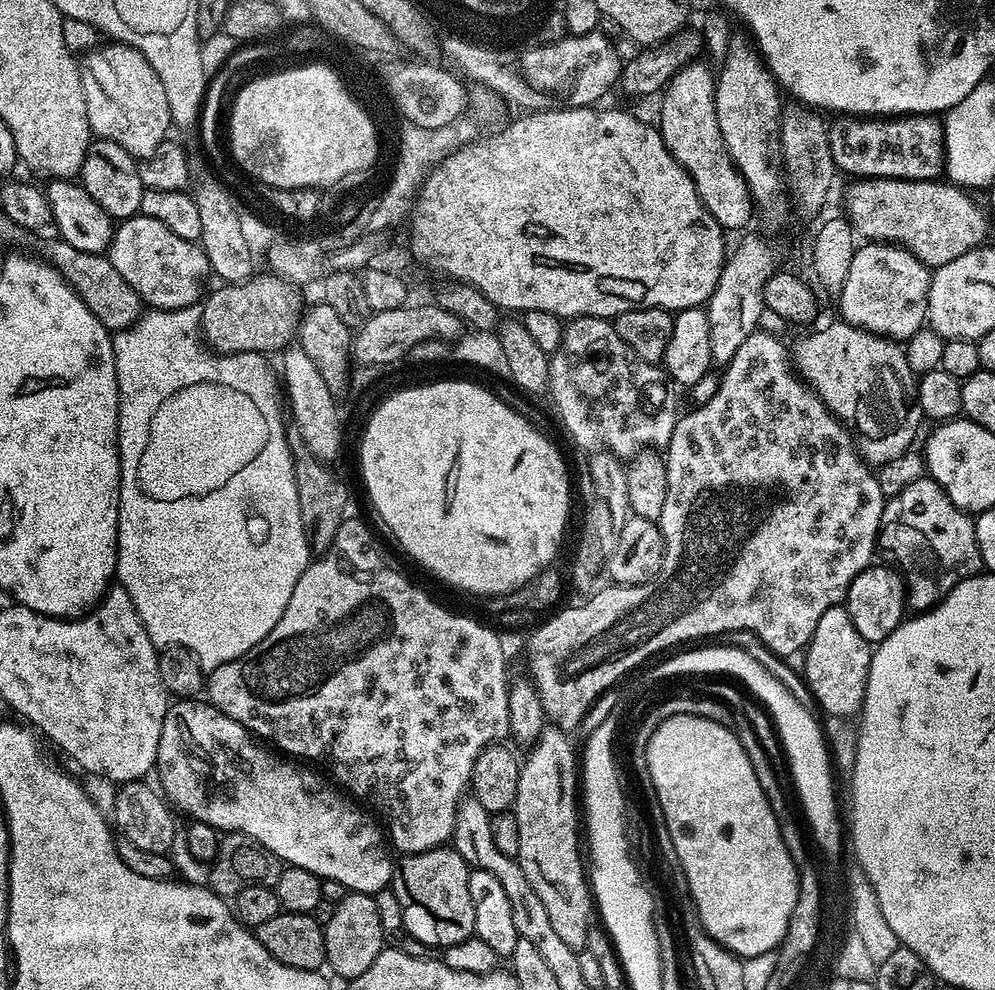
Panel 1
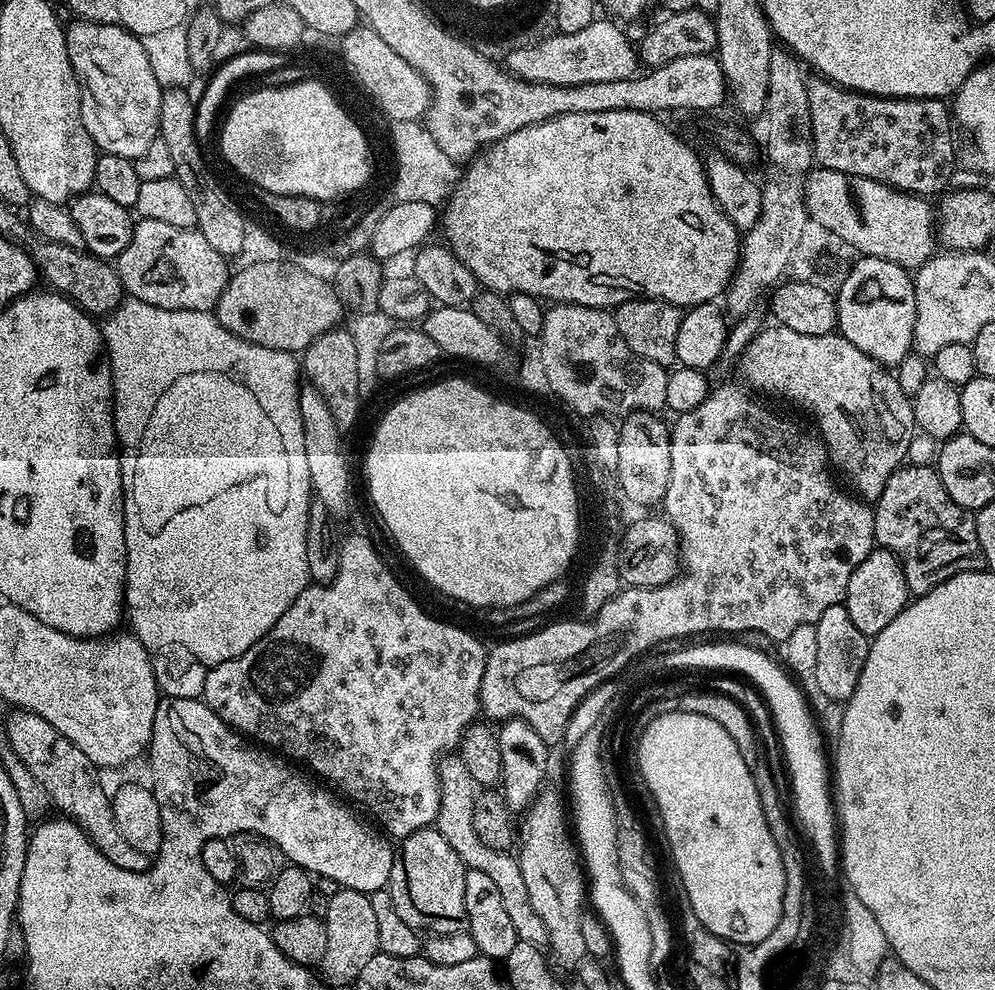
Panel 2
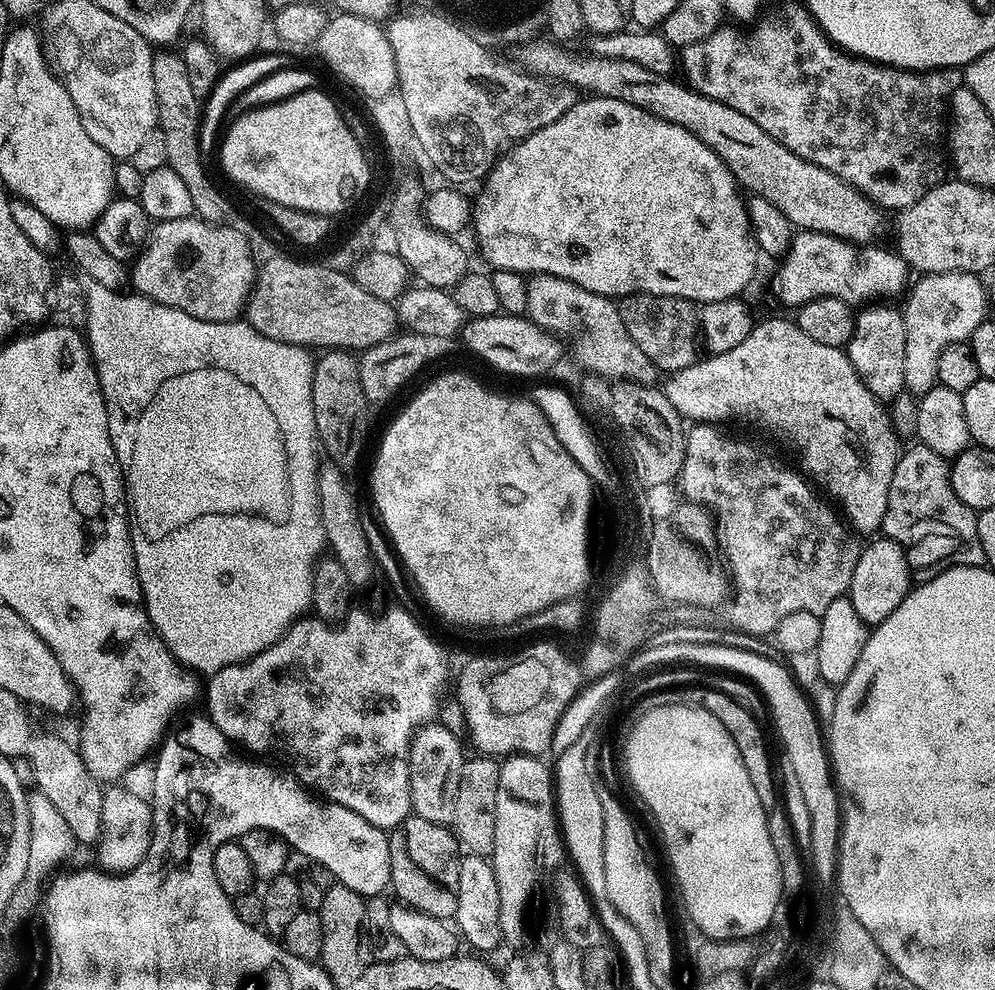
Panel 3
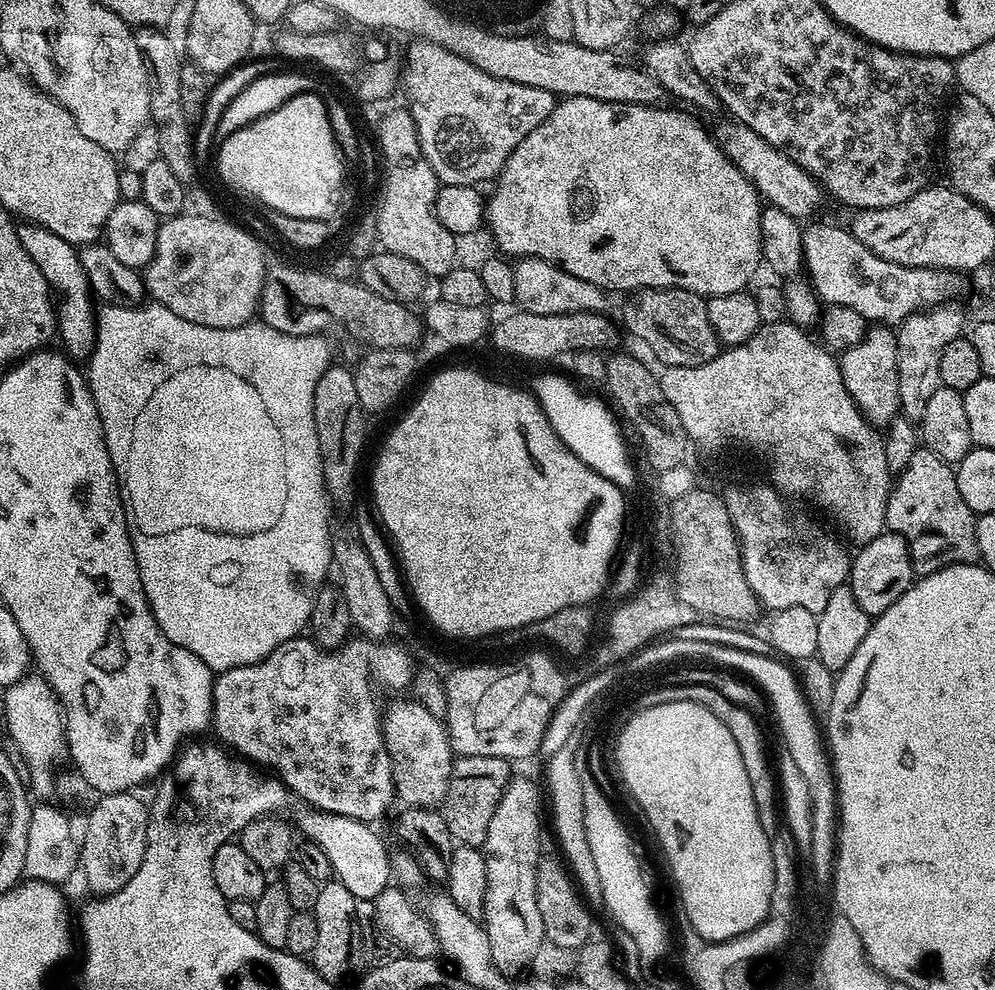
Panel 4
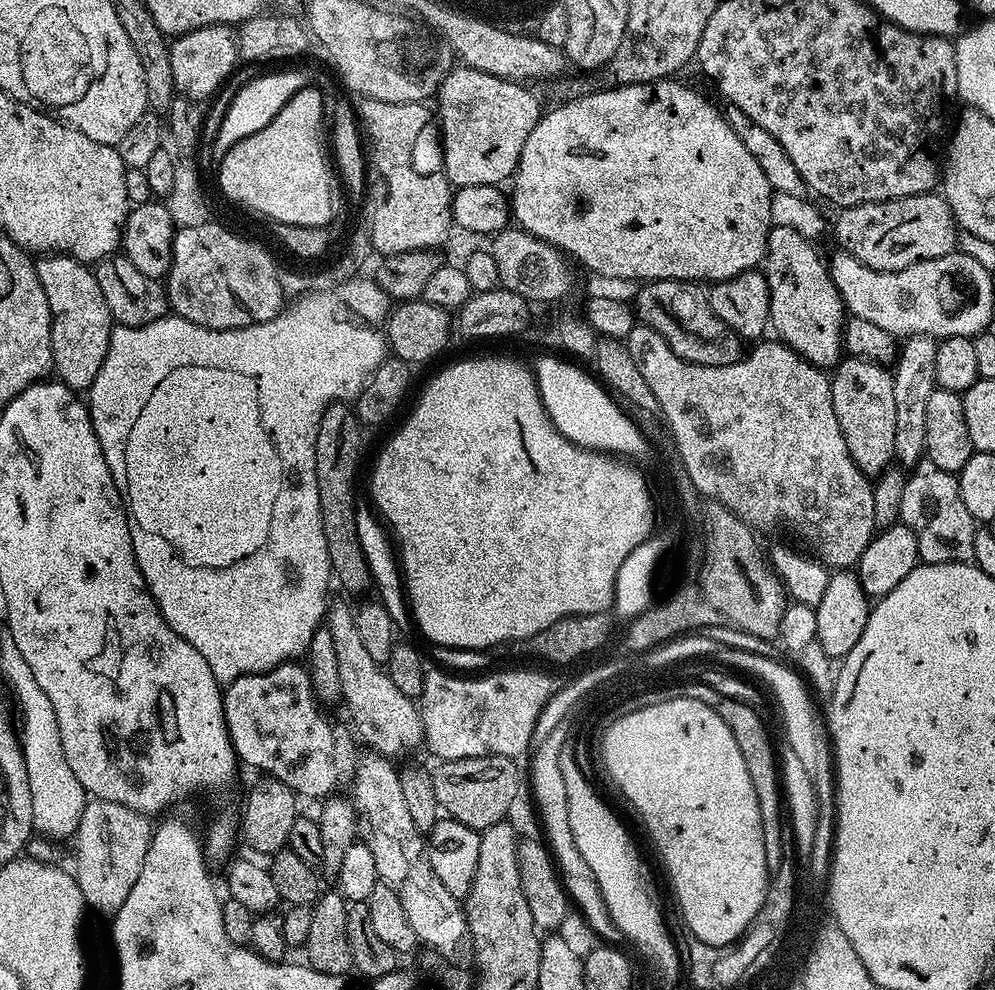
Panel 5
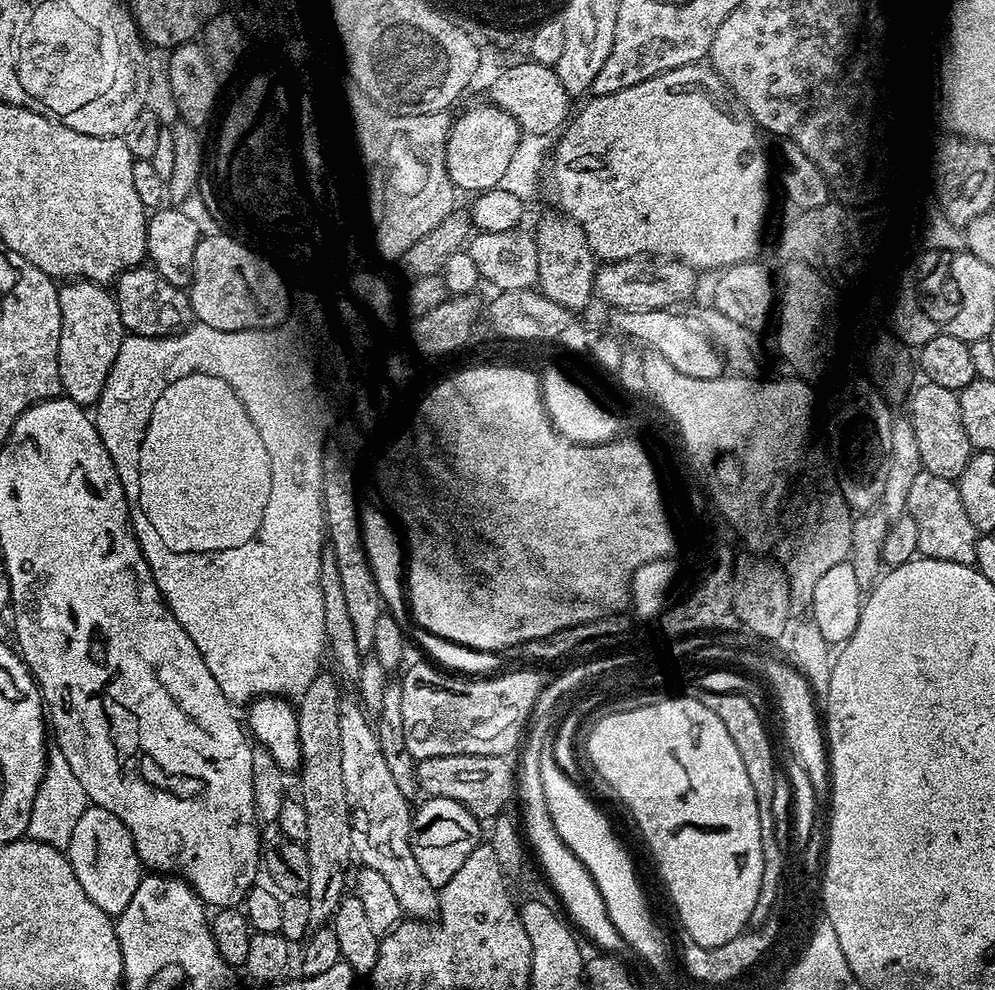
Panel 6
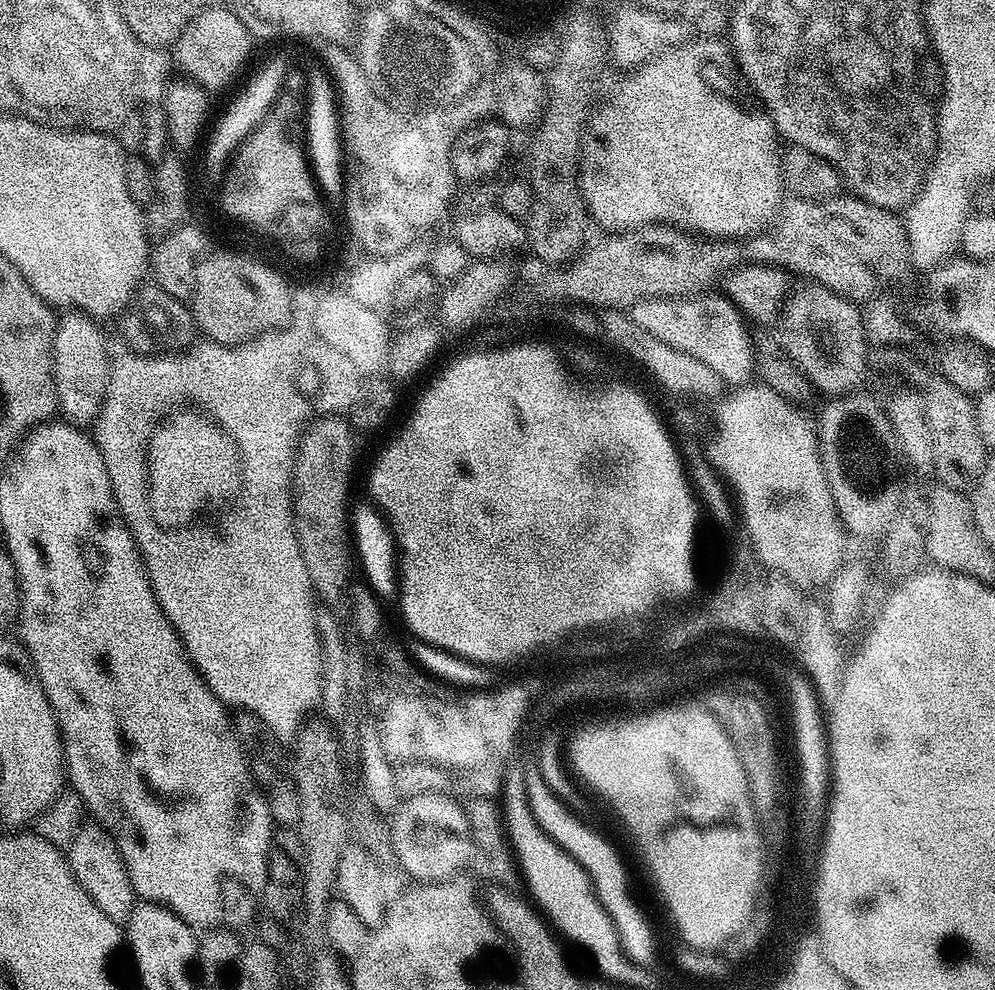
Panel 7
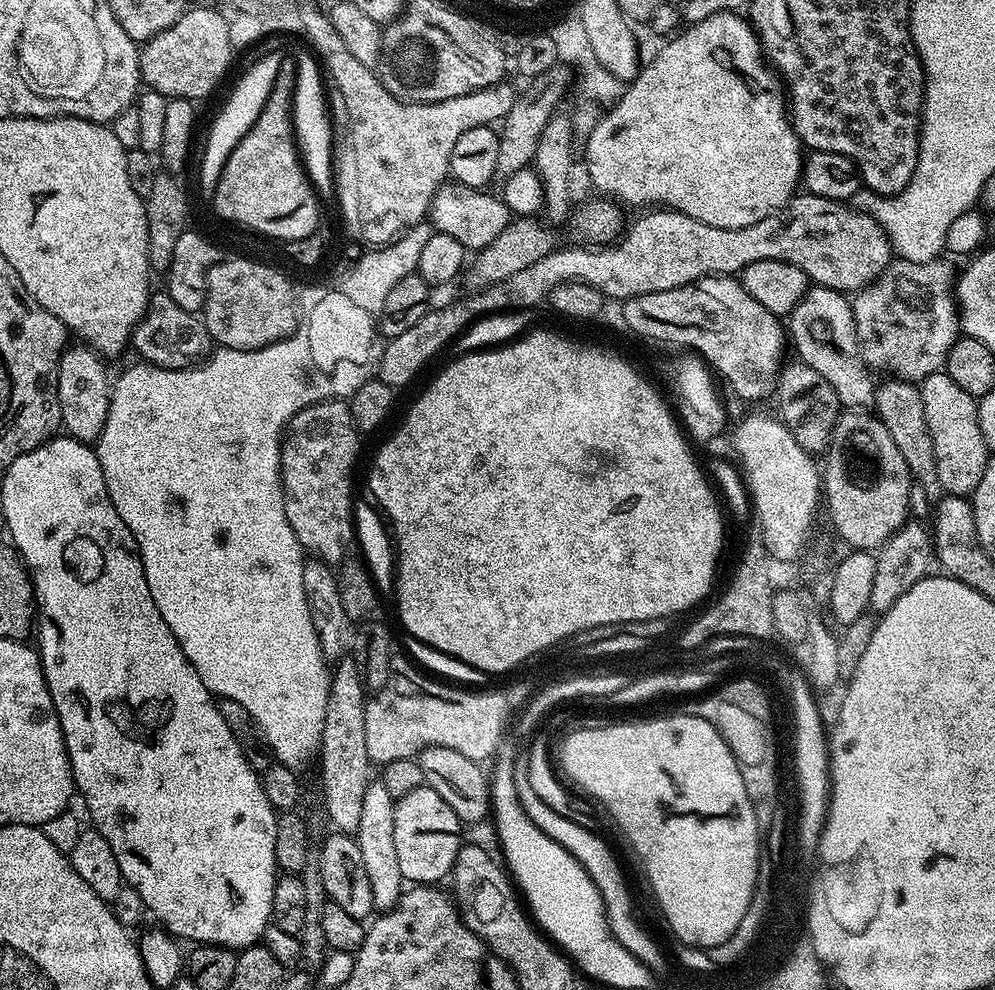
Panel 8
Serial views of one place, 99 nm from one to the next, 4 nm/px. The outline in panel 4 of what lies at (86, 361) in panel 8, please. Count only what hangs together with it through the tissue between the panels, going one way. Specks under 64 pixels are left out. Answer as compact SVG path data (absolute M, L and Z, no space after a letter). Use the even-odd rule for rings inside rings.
M20 222L16 224L16 237L22 242L22 250L34 258L38 270L46 278L49 289L58 297L58 311L56 313L56 326L58 340L61 340L63 351L73 361L84 362L92 355L96 345L96 313L92 287L88 285L86 270L80 261L77 245L66 242L66 238L58 238L50 230L40 224Z

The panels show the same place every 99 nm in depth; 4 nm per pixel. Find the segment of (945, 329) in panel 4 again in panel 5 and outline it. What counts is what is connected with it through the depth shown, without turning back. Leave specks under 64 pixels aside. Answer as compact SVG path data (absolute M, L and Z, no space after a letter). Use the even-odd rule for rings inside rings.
M910 336L899 345L894 361L892 385L894 386L894 450L895 459L905 469L911 470L925 455L926 402L936 387L934 354L937 341L931 336Z

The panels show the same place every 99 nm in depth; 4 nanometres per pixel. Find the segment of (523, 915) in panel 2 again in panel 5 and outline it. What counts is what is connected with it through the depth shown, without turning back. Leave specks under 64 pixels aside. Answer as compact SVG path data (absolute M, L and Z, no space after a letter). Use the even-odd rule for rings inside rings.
M333 599L326 609L326 627L334 638L335 657L338 658L338 675L341 682L339 699L348 707L352 715L351 727L356 727L355 735L369 744L373 753L387 758L404 756L416 747L421 747L424 727L420 721L420 709L411 696L402 694L394 682L390 682L387 671L373 658L358 634L358 626L353 609L342 601Z

